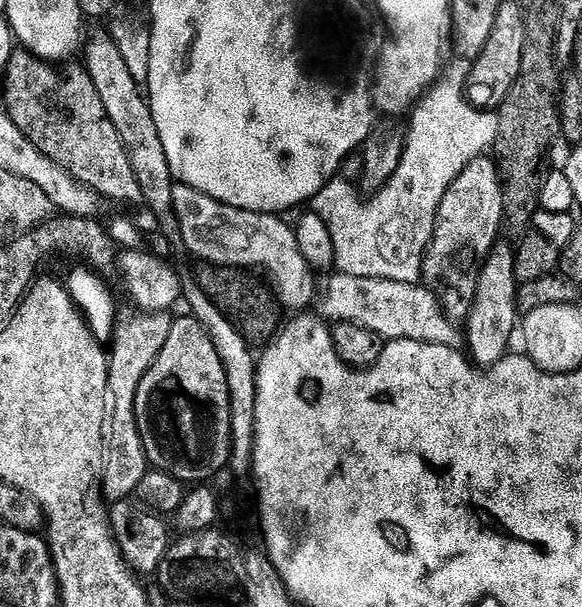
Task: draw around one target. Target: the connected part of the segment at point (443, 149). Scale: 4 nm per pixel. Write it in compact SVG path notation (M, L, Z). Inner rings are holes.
M454 57L454 60L447 62L443 75L419 100L413 110L412 123L408 125L406 147L396 173L369 198L371 217L369 211L364 209L357 186L340 175L327 182L324 189L314 196L312 207L329 229L333 241L334 265L339 274L415 284L422 279L424 254L432 242L437 211L447 189L472 160L493 148L498 133L497 112L475 108L465 95L471 76L472 65L465 63L463 58Z

